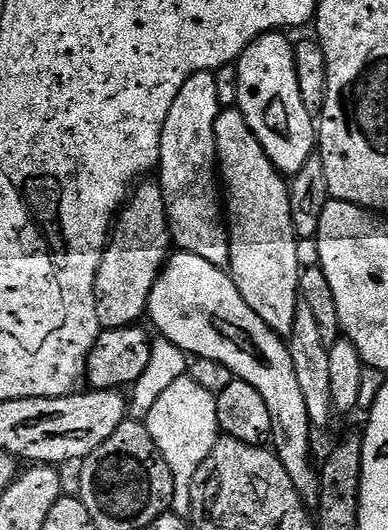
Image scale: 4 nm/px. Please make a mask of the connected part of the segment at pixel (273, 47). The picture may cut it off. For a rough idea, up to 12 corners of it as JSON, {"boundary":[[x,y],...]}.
{"boundary":[[267,32],[235,64],[238,109],[284,177],[317,148],[295,44]]}

